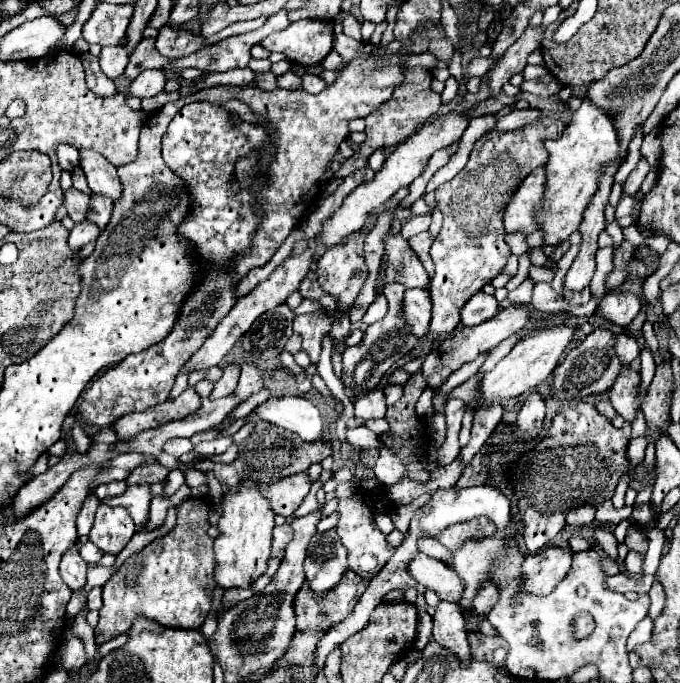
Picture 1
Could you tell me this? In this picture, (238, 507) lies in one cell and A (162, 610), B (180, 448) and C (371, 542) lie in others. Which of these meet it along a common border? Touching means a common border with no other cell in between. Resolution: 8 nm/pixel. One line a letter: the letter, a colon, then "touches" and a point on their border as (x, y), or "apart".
A: touches (215, 562)
B: apart
C: apart

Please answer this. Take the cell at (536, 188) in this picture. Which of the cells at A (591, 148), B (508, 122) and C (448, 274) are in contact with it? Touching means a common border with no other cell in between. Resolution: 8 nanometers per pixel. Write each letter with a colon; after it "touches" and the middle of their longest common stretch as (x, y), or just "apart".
A: touches (541, 198)
B: apart
C: touches (513, 195)

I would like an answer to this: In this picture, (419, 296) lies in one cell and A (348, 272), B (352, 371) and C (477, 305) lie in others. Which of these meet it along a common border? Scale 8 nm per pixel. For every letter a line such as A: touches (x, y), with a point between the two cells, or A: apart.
A: apart
B: touches (405, 319)
C: apart

